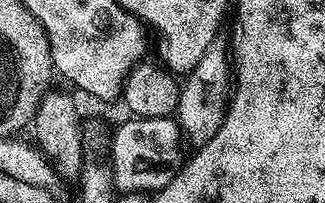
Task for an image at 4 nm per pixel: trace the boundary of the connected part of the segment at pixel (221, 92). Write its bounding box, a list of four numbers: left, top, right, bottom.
[177,37,233,145]

